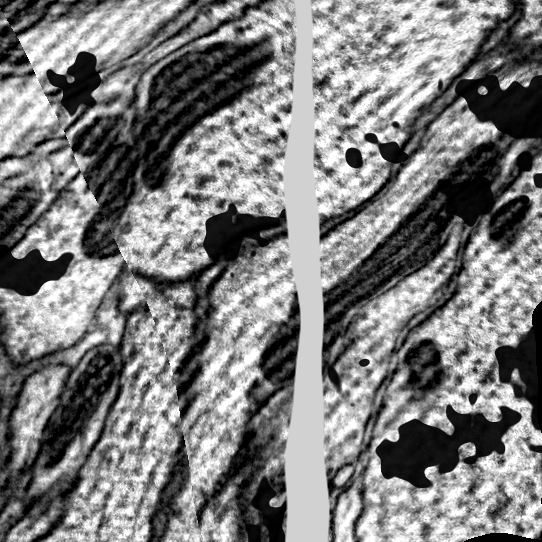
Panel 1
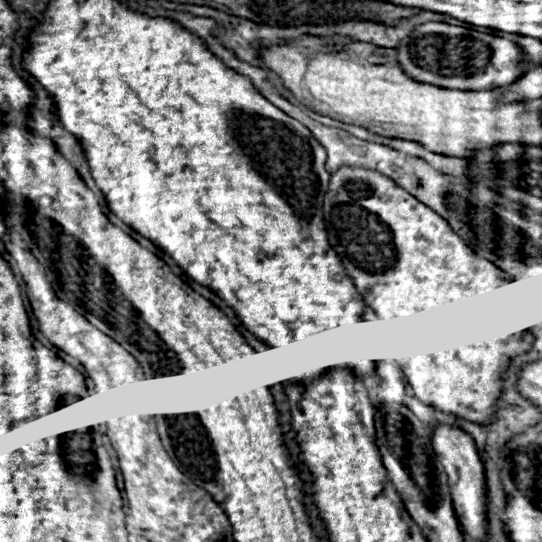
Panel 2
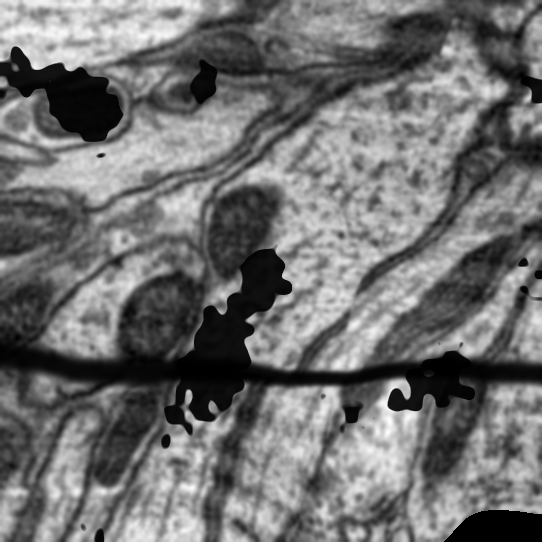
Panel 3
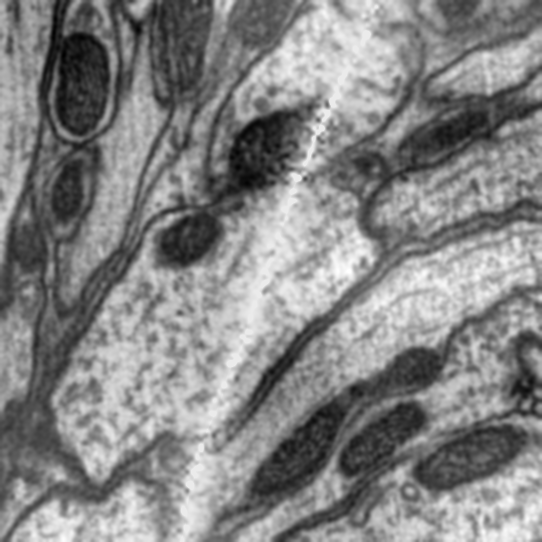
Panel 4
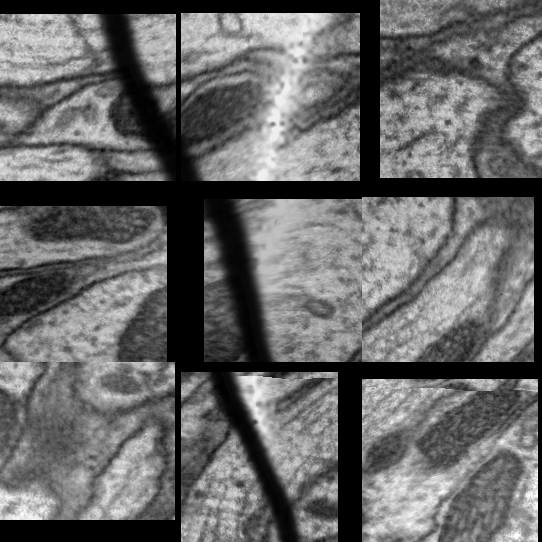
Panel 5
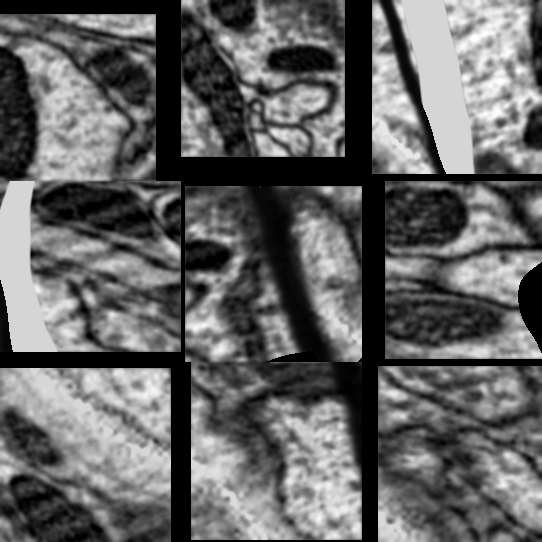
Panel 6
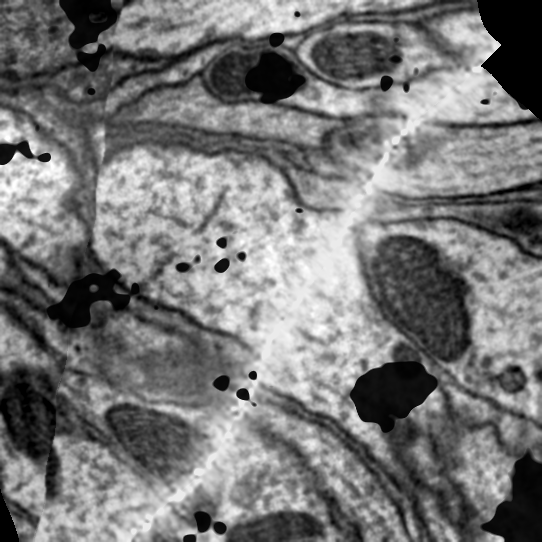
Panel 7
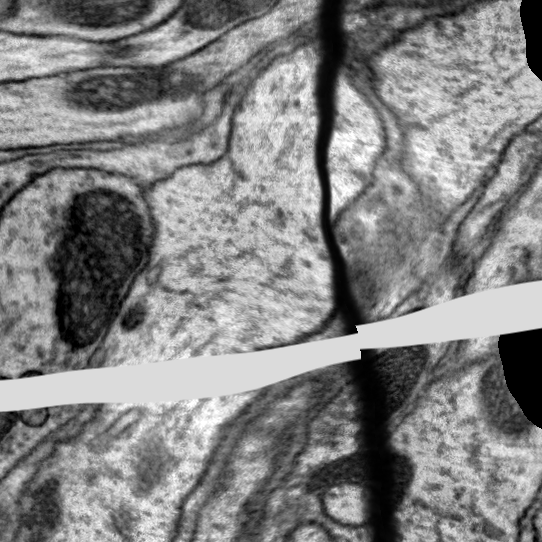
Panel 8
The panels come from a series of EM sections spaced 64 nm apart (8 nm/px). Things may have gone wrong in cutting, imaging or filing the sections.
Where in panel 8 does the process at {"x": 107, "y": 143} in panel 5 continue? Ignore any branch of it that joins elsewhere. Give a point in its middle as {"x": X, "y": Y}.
{"x": 85, "y": 6}

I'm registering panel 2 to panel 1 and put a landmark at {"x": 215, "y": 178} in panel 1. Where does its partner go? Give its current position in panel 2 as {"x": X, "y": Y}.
{"x": 245, "y": 239}

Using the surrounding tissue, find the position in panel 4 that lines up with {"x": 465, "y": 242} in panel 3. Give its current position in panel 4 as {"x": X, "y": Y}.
{"x": 238, "y": 465}

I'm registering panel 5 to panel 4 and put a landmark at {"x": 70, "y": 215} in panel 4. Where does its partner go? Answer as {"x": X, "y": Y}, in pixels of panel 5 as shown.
{"x": 230, "y": 114}

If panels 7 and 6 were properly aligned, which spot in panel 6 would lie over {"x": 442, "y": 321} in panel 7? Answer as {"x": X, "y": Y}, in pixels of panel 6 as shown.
{"x": 14, "y": 145}

